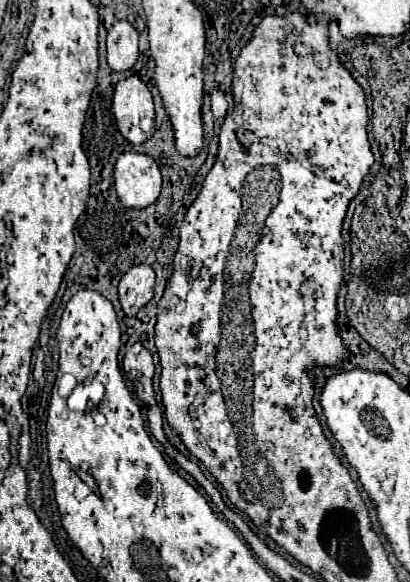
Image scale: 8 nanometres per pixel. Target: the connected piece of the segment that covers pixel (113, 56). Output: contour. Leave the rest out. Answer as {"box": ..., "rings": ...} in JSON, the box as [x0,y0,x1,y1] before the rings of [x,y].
{"box":[108,20,138,70],"rings":[[[126,20],[116,22],[108,32],[108,64],[112,70],[130,70],[138,58],[138,32]]]}

